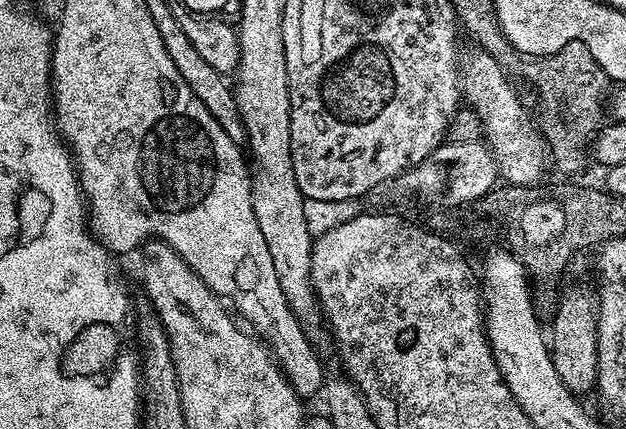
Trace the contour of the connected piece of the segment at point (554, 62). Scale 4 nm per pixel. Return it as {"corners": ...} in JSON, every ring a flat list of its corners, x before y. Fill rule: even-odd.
{"corners":[[568,41,556,53,533,58,527,63,524,77,539,95,535,126,546,141,553,168,562,173,576,173,585,165,583,157,589,154,589,145,601,130,604,121,601,113,604,113,610,91,610,77,592,57,587,43,582,41]]}

